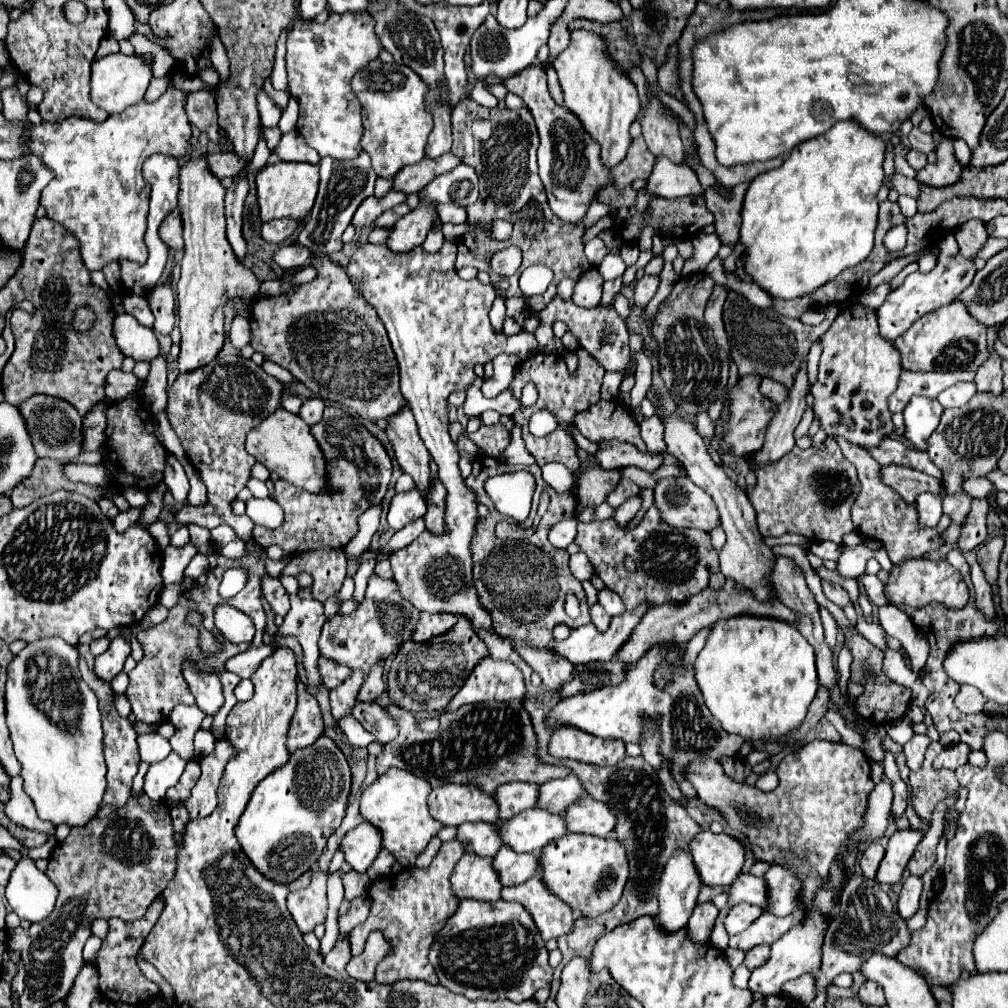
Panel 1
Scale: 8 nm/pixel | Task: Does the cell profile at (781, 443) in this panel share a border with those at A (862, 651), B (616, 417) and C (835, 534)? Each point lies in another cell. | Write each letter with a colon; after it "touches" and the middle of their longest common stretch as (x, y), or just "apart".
A: apart
B: apart
C: touches (774, 460)

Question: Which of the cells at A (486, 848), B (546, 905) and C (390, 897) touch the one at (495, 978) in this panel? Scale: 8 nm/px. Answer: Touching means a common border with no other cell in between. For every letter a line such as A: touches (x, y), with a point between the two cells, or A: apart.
A: apart
B: touches (529, 913)
C: touches (433, 940)

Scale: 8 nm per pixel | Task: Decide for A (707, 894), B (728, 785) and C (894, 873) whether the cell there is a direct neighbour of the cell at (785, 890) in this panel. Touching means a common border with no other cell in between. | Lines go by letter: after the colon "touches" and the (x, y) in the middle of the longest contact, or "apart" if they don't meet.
A: apart
B: touches (798, 878)
C: apart

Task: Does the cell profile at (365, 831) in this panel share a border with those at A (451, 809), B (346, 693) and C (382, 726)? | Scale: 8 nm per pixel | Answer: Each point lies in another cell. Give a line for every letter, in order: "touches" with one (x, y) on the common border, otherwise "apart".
A: apart
B: apart
C: apart

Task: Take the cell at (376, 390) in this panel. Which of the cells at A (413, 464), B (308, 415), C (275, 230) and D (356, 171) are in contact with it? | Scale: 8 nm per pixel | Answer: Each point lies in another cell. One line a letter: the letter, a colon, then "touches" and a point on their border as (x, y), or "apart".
A: touches (397, 412)
B: touches (321, 398)
C: apart
D: touches (319, 252)

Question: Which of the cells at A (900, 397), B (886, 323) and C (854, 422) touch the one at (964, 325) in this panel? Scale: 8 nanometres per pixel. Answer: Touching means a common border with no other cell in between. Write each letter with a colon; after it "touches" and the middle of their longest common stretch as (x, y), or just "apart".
A: touches (937, 371)
B: touches (922, 316)
C: touches (899, 354)

